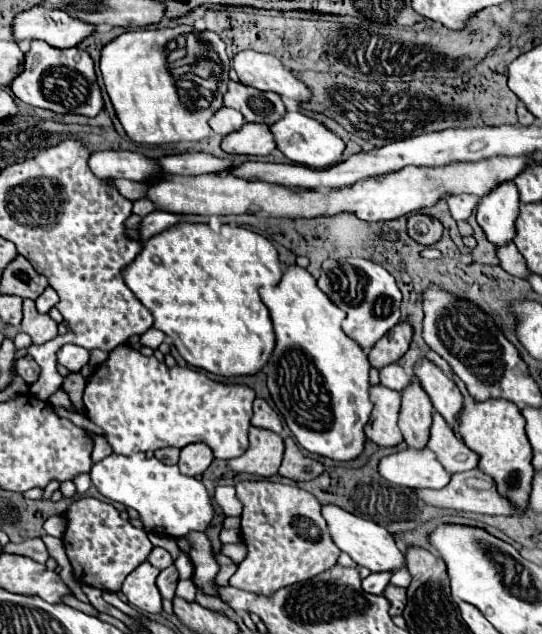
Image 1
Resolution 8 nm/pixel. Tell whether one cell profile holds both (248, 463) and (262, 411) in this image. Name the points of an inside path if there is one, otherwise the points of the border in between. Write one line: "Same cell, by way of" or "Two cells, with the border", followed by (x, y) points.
Two cells, with the border (251, 426), (259, 427), (262, 429), (269, 429), (274, 433), (283, 434)

